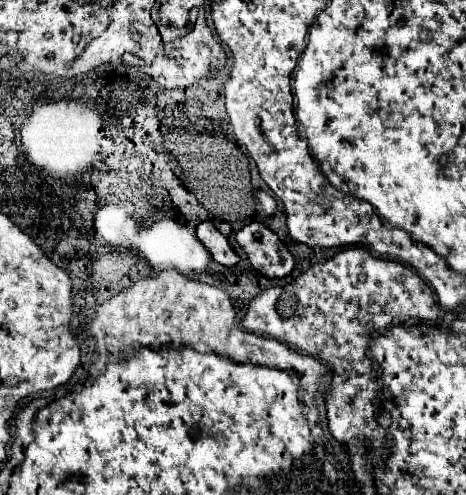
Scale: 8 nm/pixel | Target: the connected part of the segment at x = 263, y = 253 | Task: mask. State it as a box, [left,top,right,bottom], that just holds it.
[236,222,294,278]

